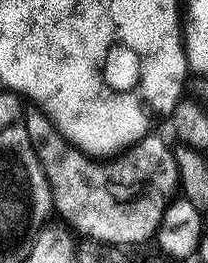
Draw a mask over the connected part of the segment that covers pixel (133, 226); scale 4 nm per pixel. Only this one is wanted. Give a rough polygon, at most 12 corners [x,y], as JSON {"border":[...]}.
{"border":[[35,107],[22,124],[55,216],[89,241],[155,238],[180,184],[149,135],[111,159]]}

